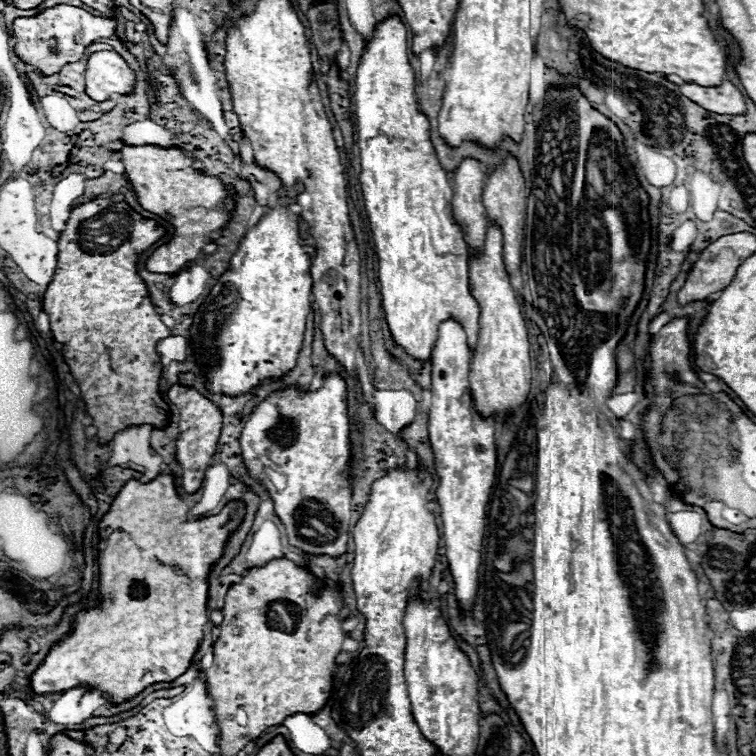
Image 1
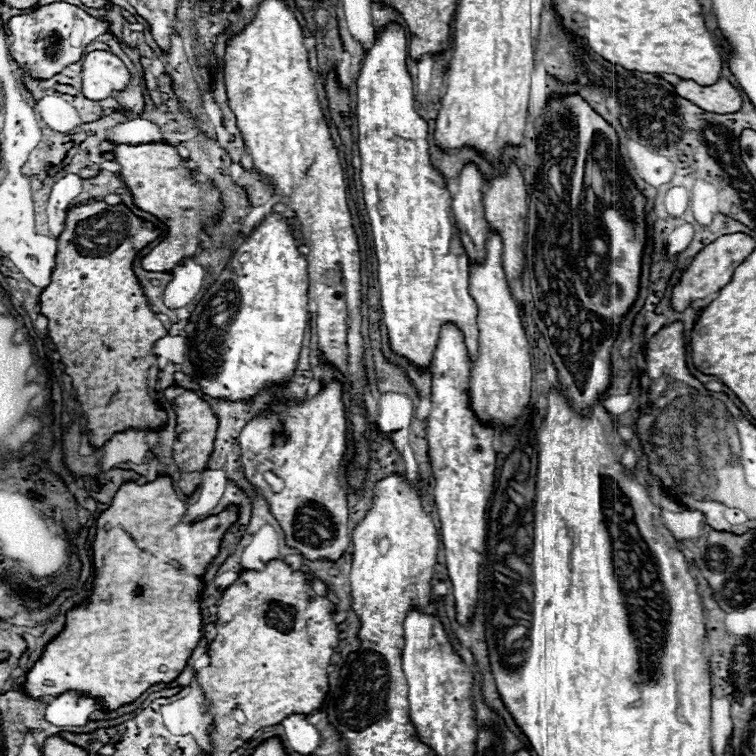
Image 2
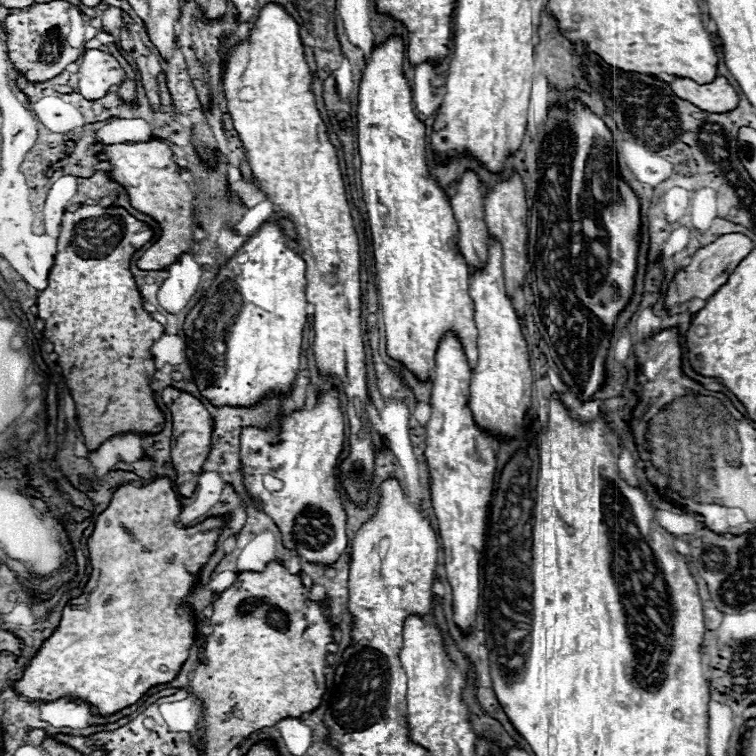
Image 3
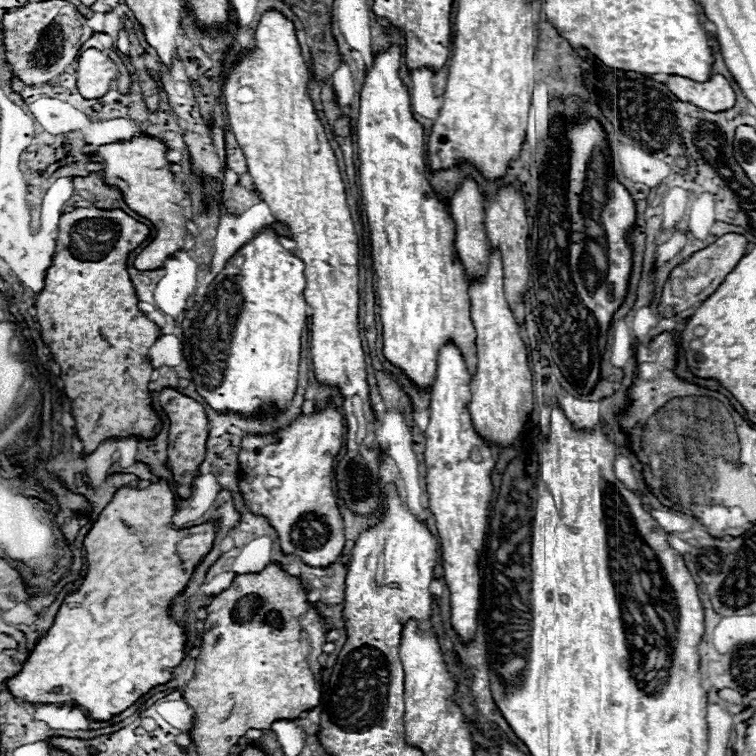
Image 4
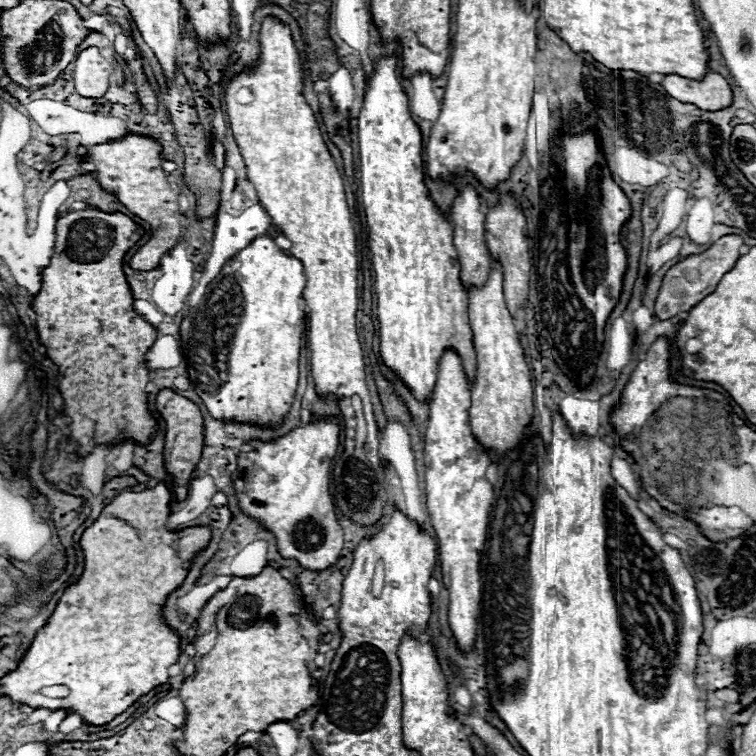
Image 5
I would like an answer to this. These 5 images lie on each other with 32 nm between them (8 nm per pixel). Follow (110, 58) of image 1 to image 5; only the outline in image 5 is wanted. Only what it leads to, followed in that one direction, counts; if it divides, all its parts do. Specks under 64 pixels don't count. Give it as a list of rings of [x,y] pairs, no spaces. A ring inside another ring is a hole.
[[[90,46],[76,54],[74,60],[74,88],[84,98],[100,98],[108,90],[110,76],[114,72],[114,66],[104,60],[98,48]]]

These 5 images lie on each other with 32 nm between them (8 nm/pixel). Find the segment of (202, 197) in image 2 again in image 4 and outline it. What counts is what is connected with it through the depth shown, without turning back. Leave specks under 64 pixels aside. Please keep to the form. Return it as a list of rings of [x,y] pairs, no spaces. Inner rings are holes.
[[[132,138],[112,144],[102,144],[92,152],[92,162],[102,164],[100,176],[104,184],[114,186],[122,192],[124,202],[142,218],[150,220],[154,226],[154,238],[150,244],[134,258],[136,270],[156,270],[172,256],[186,240],[186,216],[180,200],[186,196],[184,184],[174,182],[172,172],[166,168],[166,146],[156,138]]]

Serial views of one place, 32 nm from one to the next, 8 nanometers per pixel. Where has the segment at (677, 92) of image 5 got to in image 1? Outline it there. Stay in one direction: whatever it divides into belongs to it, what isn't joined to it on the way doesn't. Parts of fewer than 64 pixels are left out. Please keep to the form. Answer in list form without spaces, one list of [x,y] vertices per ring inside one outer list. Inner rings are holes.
[[[728,80],[720,86],[698,86],[694,82],[684,82],[680,86],[680,94],[716,114],[742,114],[746,110],[742,92]]]

